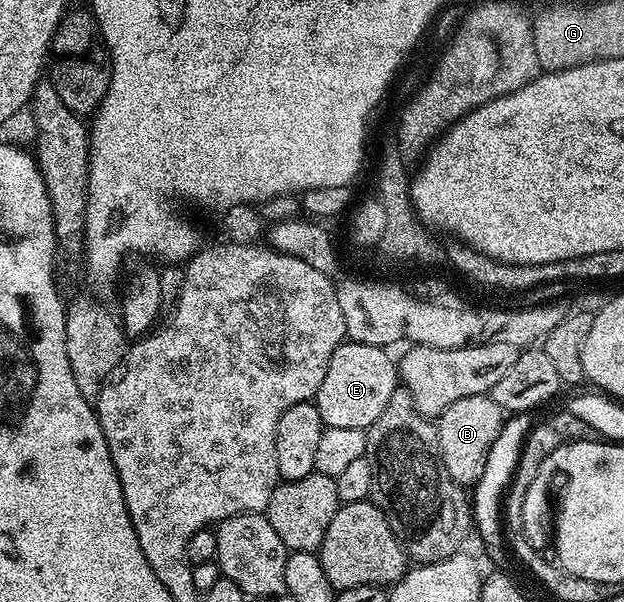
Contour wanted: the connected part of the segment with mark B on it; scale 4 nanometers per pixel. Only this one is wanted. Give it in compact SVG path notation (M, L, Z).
M490 394L464 396L456 404L448 404L443 414L437 415L438 451L448 476L463 488L470 488L480 480L488 459L489 449L495 443L504 423L504 412Z

